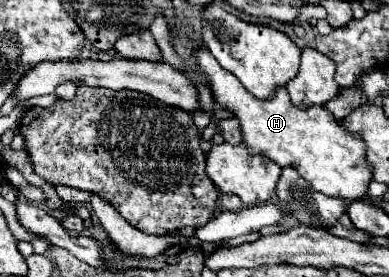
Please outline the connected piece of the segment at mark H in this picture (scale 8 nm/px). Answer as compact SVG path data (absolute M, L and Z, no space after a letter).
M197 47L193 57L211 89L213 101L231 111L233 117L241 123L243 143L247 145L249 153L265 155L281 167L295 167L313 189L329 197L355 201L367 195L367 183L373 179L373 175L365 163L365 143L357 139L357 135L343 131L339 121L333 119L325 107L295 107L289 101L285 87L279 87L271 99L257 99L215 61L207 47Z

